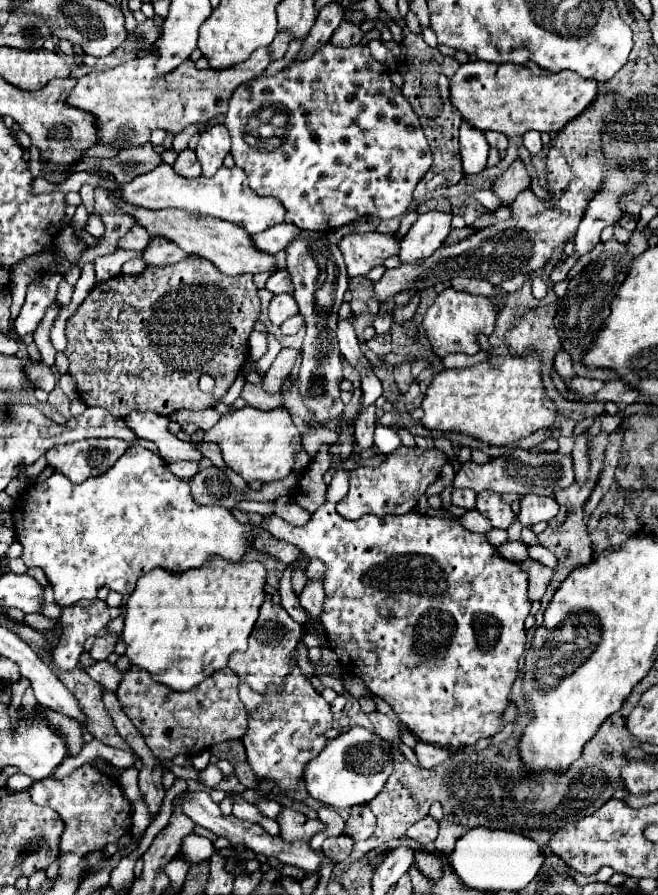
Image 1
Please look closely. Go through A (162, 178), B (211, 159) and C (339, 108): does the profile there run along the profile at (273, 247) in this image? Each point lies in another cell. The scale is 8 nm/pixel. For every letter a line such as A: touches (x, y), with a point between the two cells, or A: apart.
A: touches (267, 228)
B: apart
C: touches (293, 224)

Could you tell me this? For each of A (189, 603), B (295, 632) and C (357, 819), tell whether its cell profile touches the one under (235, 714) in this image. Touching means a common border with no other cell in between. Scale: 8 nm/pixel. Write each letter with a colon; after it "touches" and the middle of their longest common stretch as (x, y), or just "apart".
A: touches (171, 689)
B: touches (234, 673)
C: apart

